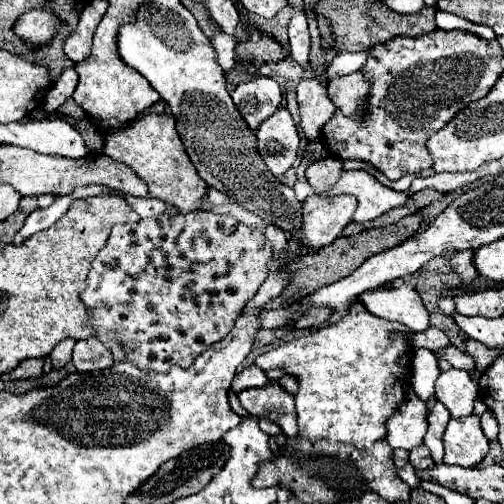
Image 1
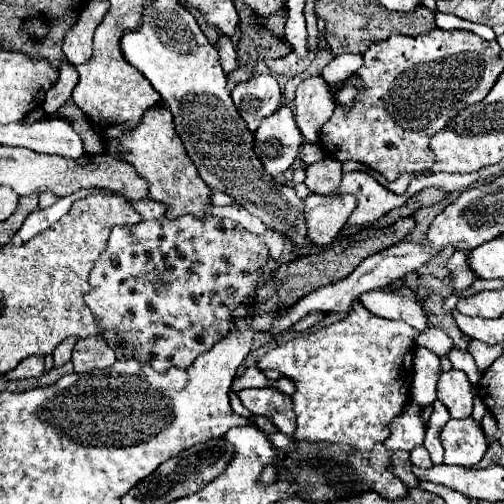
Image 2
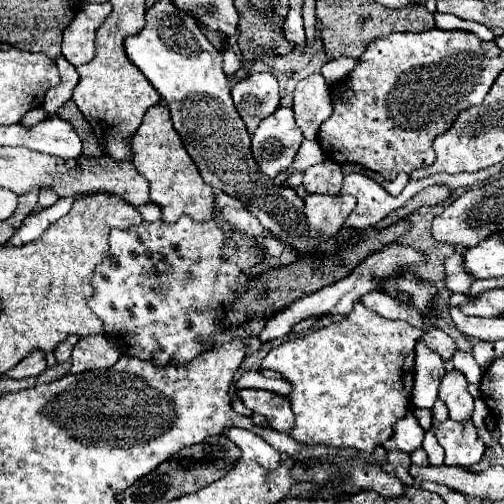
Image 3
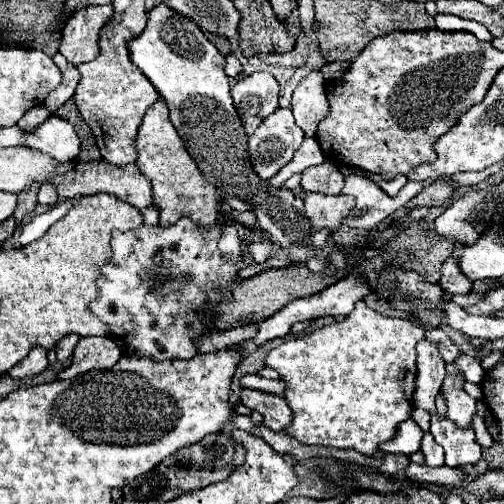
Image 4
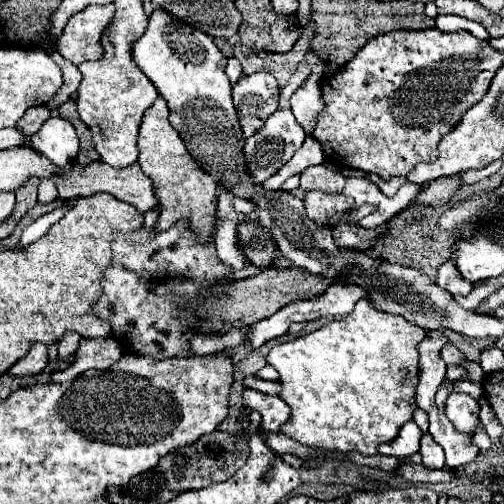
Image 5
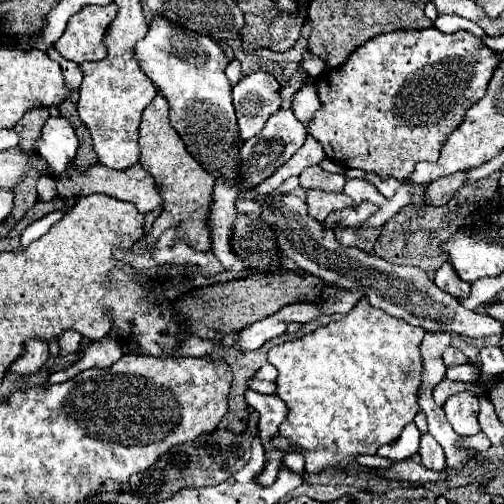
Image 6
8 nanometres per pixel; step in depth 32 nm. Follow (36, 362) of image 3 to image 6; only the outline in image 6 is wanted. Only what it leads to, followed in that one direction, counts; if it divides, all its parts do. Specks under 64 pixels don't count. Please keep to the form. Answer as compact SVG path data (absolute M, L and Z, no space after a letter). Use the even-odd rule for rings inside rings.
M30 338L24 344L24 354L10 366L10 370L16 374L38 372L42 368L42 364L48 360L48 356L50 356L48 342L44 342L40 338Z

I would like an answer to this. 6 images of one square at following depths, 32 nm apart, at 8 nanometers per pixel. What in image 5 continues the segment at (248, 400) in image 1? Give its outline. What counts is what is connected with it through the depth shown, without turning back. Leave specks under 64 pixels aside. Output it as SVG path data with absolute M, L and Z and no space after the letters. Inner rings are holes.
M244 390L244 404L260 412L262 432L278 432L280 426L290 418L290 408L280 396L268 396L256 390Z

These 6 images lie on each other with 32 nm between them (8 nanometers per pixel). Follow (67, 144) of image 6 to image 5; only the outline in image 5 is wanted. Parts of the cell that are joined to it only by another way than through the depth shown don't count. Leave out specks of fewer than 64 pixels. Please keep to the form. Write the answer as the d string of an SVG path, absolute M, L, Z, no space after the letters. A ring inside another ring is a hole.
M50 116L40 128L38 136L32 138L32 148L36 152L42 152L54 166L62 168L64 164L72 162L78 154L74 126L60 116Z

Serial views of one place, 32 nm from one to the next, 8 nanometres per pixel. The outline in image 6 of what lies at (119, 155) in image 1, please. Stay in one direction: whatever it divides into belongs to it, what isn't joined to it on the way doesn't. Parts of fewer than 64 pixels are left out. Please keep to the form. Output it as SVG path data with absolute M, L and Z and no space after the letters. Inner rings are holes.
M162 92L156 94L156 98L148 104L148 108L142 112L140 122L140 164L148 168L148 172L156 178L156 184L160 186L164 208L162 214L154 220L152 230L144 240L134 244L132 252L146 252L148 246L154 246L156 240L166 232L168 228L174 228L180 240L184 240L190 248L196 248L200 252L206 252L210 248L210 232L206 226L206 218L212 204L212 186L214 178L210 172L206 172L186 150L184 142L180 140L178 132L168 122L168 102Z

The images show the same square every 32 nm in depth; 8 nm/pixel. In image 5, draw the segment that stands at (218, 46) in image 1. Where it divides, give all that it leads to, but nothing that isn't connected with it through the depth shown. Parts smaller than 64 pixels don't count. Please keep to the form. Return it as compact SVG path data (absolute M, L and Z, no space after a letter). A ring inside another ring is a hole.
M230 58L230 60L228 60L228 66L226 66L226 76L230 78L230 82L232 82L232 84L236 84L236 82L240 80L240 76L242 76L242 66L240 66L238 58Z

